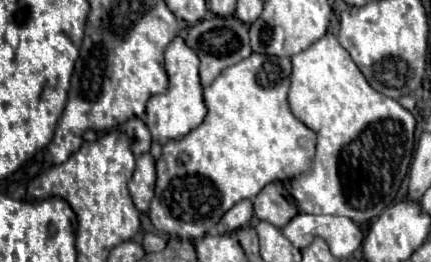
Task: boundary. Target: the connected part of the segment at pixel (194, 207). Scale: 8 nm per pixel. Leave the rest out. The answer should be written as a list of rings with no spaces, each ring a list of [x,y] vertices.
[[[251,54],[249,58],[229,66],[221,76],[209,84],[205,94],[207,116],[187,136],[169,140],[163,146],[163,154],[157,160],[155,196],[149,206],[151,224],[163,234],[175,234],[185,240],[205,236],[217,226],[223,214],[241,200],[253,200],[263,186],[273,180],[291,180],[297,174],[309,170],[315,156],[315,132],[293,116],[287,102],[291,60]]]

